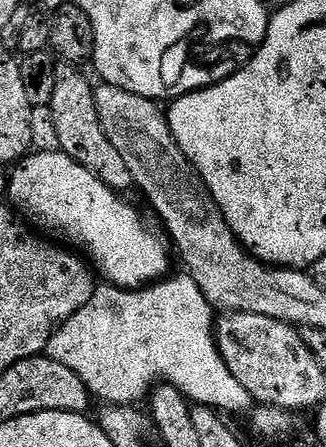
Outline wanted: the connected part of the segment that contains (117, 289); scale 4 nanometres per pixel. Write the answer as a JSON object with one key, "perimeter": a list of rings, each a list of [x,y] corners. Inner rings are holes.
{"perimeter":[[[185,272],[176,274],[141,288],[99,285],[92,300],[88,300],[69,320],[55,329],[50,337],[49,357],[79,374],[95,399],[104,398],[103,401],[114,406],[141,403],[141,398],[143,401],[155,384],[163,382],[180,387],[187,398],[199,406],[213,406],[227,415],[238,414],[246,409],[249,411],[252,399],[248,388],[244,388],[244,384],[232,376],[228,364],[224,364],[218,351],[218,341],[214,338],[214,307],[196,280],[192,280]]]}

